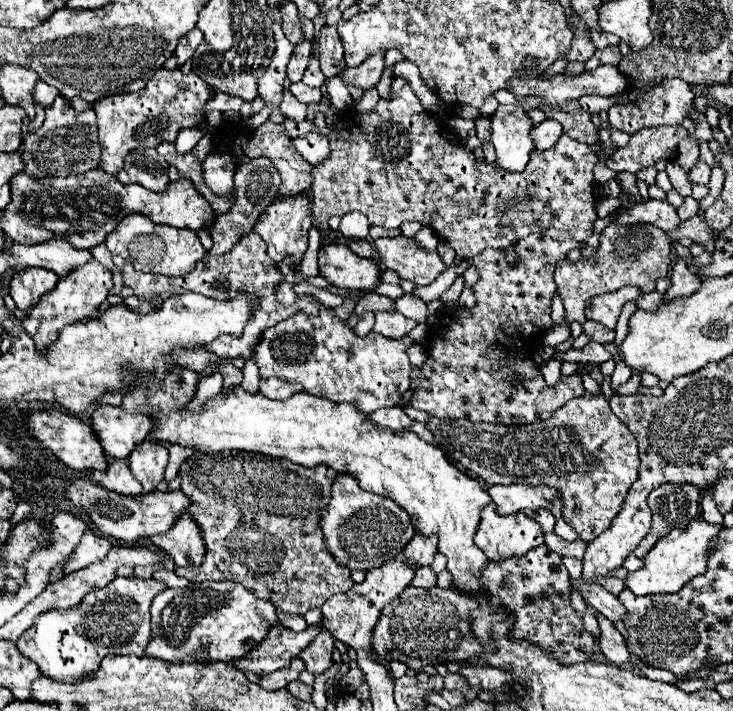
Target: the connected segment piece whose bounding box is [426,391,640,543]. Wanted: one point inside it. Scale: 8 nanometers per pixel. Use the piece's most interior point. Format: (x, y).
(587, 453)

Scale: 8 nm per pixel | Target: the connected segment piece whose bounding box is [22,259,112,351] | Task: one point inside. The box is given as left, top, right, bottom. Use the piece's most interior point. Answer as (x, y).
(76, 297)

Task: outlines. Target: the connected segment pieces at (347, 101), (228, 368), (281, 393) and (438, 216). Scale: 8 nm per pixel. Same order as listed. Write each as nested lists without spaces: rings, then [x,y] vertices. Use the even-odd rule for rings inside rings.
[[[332,77],[332,79],[328,81],[328,95],[330,95],[332,105],[334,105],[336,109],[342,109],[342,111],[350,109],[352,103],[354,103],[348,87],[342,83],[340,77]]]
[[[210,363],[200,375],[208,376],[214,370],[218,370],[223,375],[222,390],[224,393],[240,385],[243,379],[242,370],[234,367],[231,363]]]
[[[260,377],[260,393],[268,399],[286,399],[294,393],[298,393],[302,387],[300,385],[292,385],[292,383],[284,383],[282,379],[276,377]]]
[[[404,79],[392,81],[392,101],[380,99],[376,109],[370,113],[350,111],[340,123],[332,125],[330,131],[322,131],[330,139],[330,157],[312,169],[312,213],[316,223],[324,223],[330,217],[360,211],[368,217],[370,225],[384,229],[396,229],[404,221],[418,221],[432,229],[440,241],[446,241],[460,259],[470,259],[486,247],[510,247],[530,233],[544,231],[548,227],[568,231],[578,241],[586,241],[594,231],[596,215],[596,181],[594,167],[598,157],[586,149],[584,143],[560,137],[560,143],[548,151],[534,151],[524,171],[510,173],[500,167],[492,167],[486,161],[476,163],[474,153],[464,149],[464,143],[448,127],[442,127],[432,115],[424,111],[418,97],[412,93]]]

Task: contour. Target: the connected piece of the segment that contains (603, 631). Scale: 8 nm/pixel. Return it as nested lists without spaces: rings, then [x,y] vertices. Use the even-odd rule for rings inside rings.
[[[596,611],[596,619],[600,623],[600,649],[606,655],[606,659],[616,663],[616,665],[626,663],[628,661],[628,649],[626,649],[626,641],[620,635],[620,631],[600,611]]]

